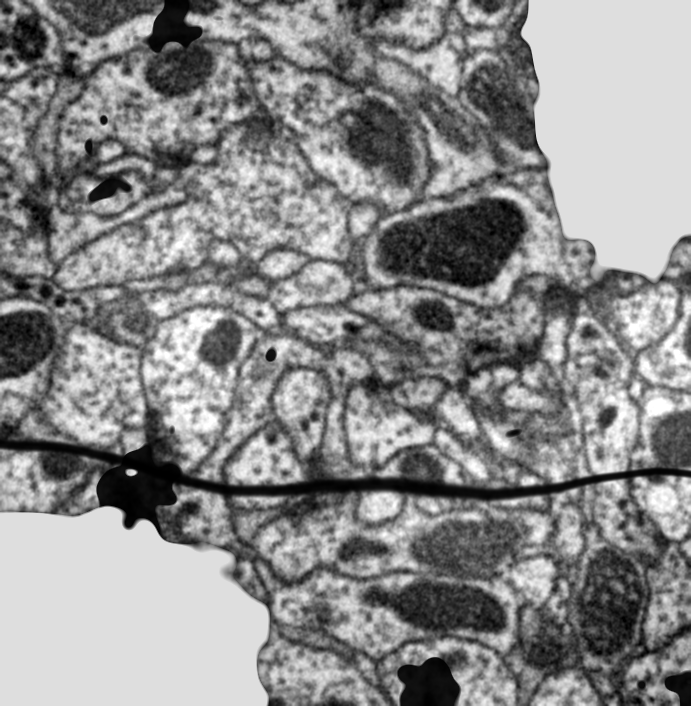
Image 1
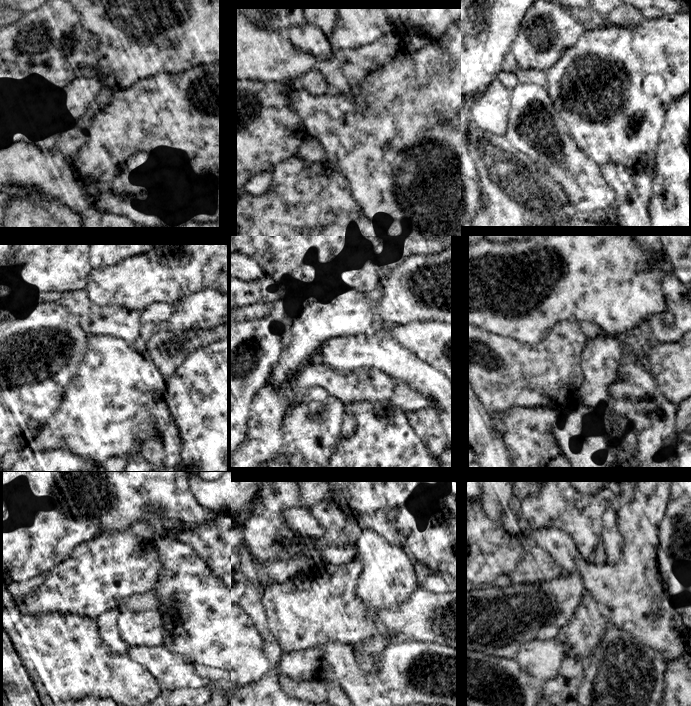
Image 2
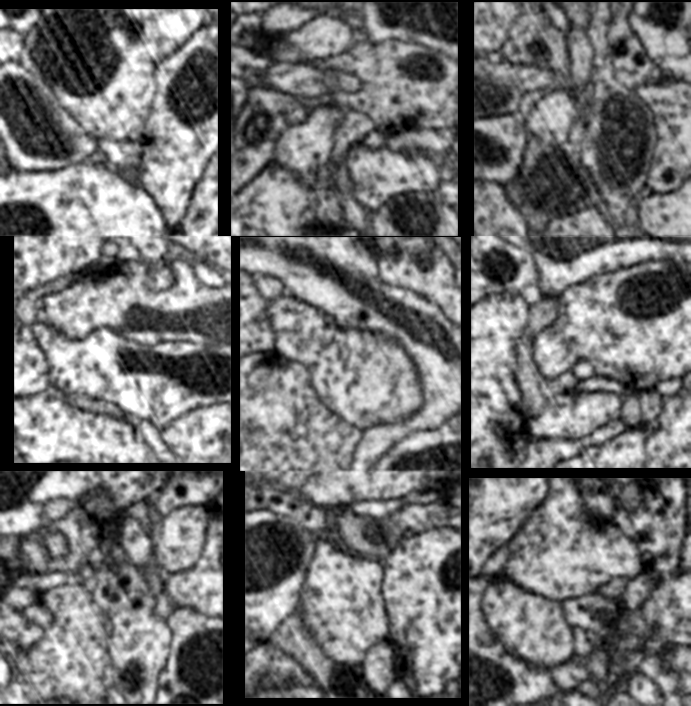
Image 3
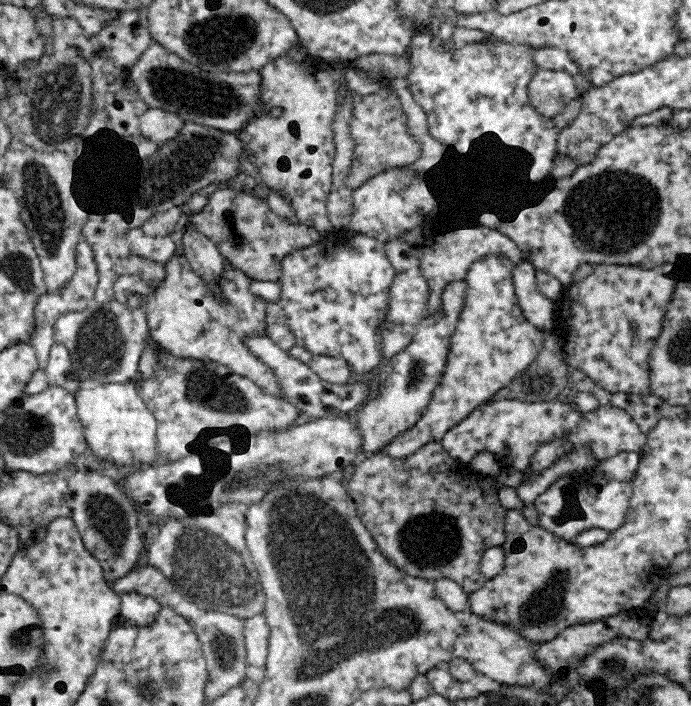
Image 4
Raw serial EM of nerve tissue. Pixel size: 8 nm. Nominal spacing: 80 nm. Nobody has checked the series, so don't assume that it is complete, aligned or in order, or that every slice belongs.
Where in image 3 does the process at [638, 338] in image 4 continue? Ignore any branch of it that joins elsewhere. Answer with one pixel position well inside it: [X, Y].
[342, 599]

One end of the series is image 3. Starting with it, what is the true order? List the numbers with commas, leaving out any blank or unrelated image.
3, 1, 2, 4

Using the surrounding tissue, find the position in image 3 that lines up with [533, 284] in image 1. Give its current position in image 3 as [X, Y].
[65, 507]

